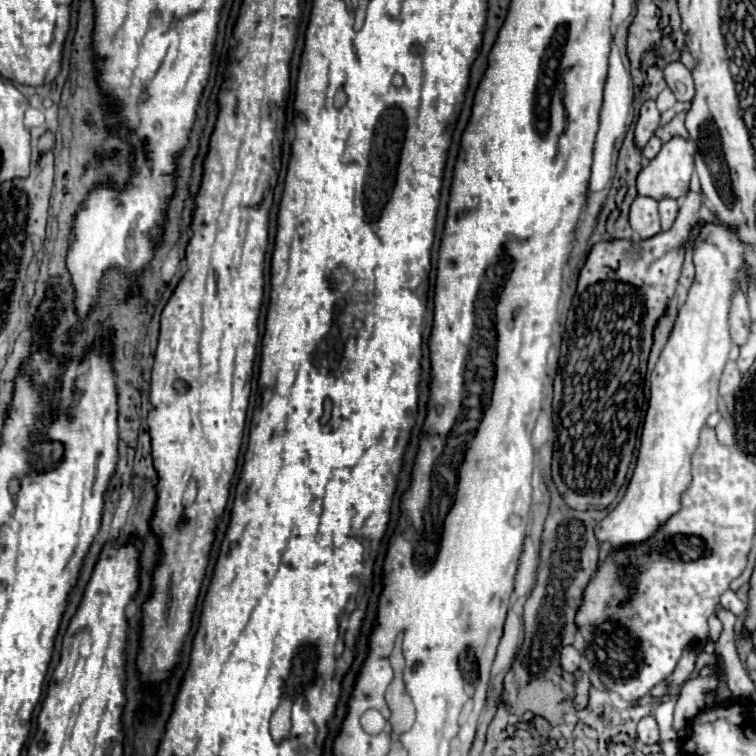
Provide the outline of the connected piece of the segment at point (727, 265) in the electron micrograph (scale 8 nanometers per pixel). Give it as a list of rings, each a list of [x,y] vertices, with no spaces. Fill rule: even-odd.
[[[710,223],[704,225],[700,231],[700,237],[696,241],[694,249],[694,265],[696,265],[696,277],[690,287],[688,299],[682,305],[676,325],[668,337],[666,347],[662,349],[662,355],[652,371],[650,377],[650,401],[648,411],[642,425],[642,439],[638,449],[636,467],[632,473],[632,479],[628,483],[626,495],[622,501],[596,525],[596,537],[600,543],[610,543],[612,549],[618,549],[620,545],[640,545],[648,539],[652,539],[664,521],[672,517],[672,513],[680,511],[680,497],[684,489],[692,483],[692,453],[696,451],[700,429],[704,427],[708,415],[718,409],[718,381],[724,371],[724,365],[728,361],[730,353],[730,333],[728,333],[728,309],[732,299],[732,283],[736,281],[738,271],[744,267],[744,245],[736,241],[728,227],[722,223]]]

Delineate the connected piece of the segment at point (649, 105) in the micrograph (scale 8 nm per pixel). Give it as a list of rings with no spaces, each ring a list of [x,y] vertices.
[[[644,101],[642,109],[640,109],[640,117],[636,123],[636,147],[642,149],[648,139],[654,135],[654,131],[660,125],[660,111],[656,109],[656,101]]]

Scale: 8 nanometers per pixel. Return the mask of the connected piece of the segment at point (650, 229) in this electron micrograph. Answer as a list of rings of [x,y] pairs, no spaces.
[[[638,195],[630,209],[630,225],[642,239],[658,235],[662,231],[658,217],[658,201]]]

